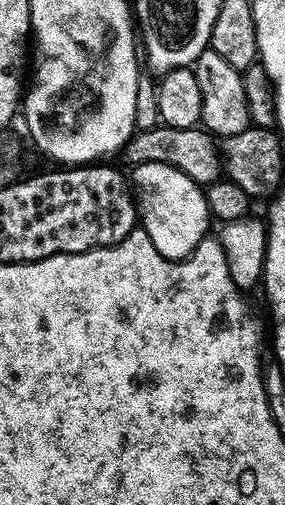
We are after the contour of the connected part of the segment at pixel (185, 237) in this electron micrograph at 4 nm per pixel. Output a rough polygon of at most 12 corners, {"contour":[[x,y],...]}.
{"contour":[[167,163],[132,167],[140,229],[172,262],[210,233],[205,190]]}

